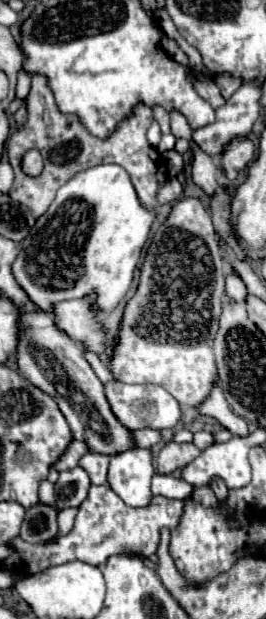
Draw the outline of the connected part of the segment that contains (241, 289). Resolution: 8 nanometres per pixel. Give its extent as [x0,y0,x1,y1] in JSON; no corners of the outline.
[227,273,247,303]

